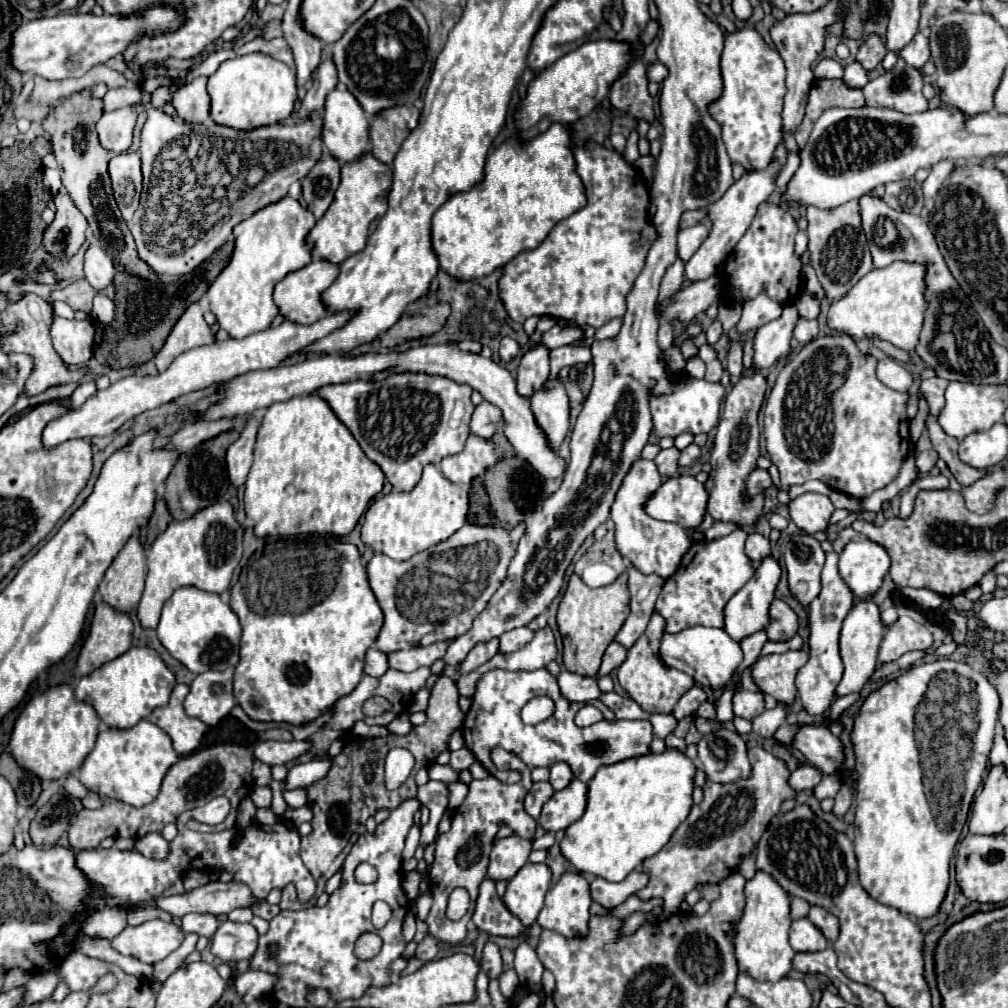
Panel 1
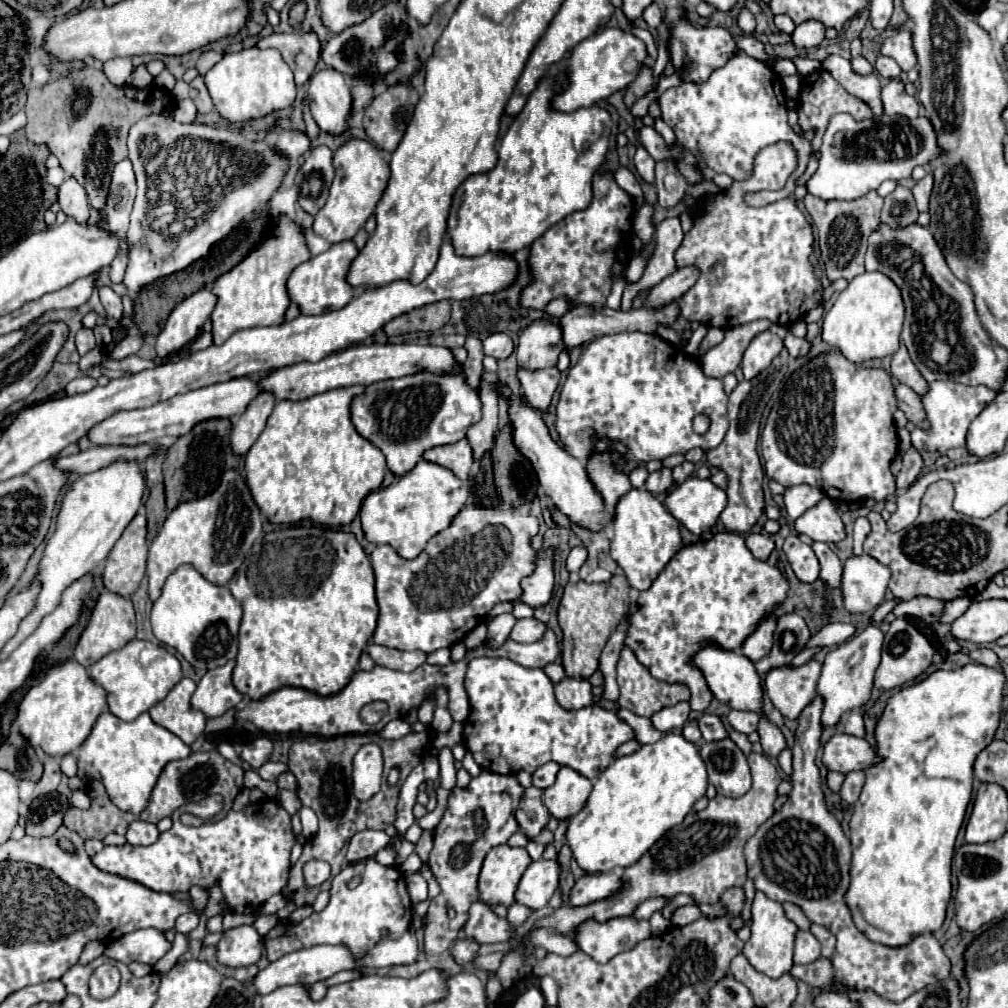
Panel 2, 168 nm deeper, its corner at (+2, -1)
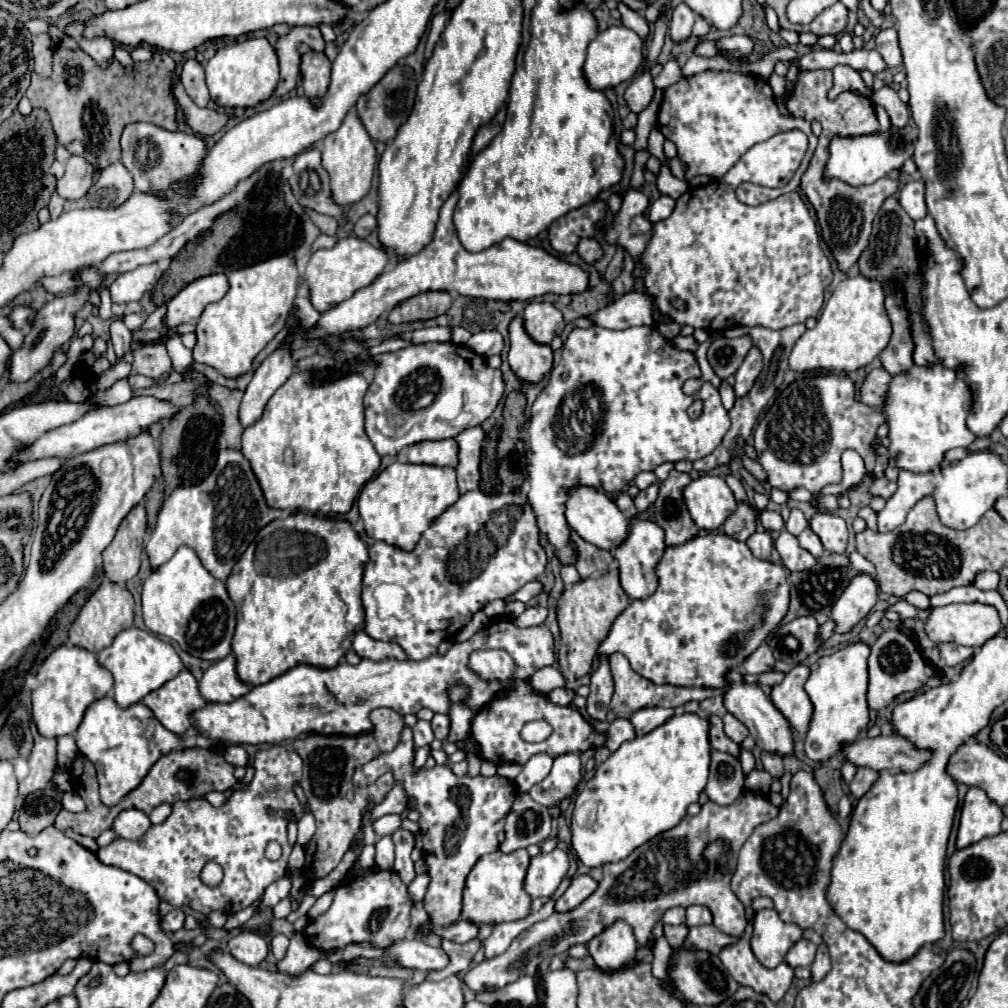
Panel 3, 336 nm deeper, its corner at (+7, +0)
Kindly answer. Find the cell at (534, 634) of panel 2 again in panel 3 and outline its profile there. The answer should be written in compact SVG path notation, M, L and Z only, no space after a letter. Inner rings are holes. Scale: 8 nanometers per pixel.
M534 606L526 608L518 618L514 618L514 624L520 628L528 628L528 626L540 626L544 620L546 620L546 608Z

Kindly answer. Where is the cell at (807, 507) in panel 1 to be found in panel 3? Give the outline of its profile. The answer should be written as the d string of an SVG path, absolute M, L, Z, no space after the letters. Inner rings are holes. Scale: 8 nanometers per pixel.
M818 512L812 518L810 528L818 534L818 538L822 540L822 544L828 552L834 552L834 554L844 554L846 552L848 528L846 528L846 522L840 516Z

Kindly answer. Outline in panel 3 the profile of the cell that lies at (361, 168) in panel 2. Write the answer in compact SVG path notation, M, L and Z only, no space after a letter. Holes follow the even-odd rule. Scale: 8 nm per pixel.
M354 108L346 114L342 126L322 140L322 166L330 174L332 198L336 200L336 204L352 206L368 194L376 168L376 148L364 124L360 124L360 118Z

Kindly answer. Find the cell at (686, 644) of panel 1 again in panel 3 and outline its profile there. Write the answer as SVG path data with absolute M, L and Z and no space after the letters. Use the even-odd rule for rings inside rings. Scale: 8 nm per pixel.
M736 670L728 672L728 682L730 682L730 688L724 694L724 706L730 714L734 714L750 730L750 736L754 738L756 746L762 752L772 752L772 754L778 754L782 758L792 756L794 754L794 738L792 738L790 724L776 710L772 700L760 690L760 686L758 684L746 684Z

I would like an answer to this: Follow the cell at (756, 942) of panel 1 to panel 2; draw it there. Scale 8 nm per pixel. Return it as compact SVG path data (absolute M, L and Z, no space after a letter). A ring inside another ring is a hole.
M755 893L751 905L751 939L743 947L747 961L767 977L781 977L793 967L793 939L797 925L785 917L783 905L779 901L769 901L763 893Z

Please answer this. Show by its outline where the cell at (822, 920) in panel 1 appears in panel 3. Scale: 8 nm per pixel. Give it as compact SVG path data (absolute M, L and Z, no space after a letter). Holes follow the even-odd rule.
M820 944L818 946L818 952L816 952L816 958L810 966L810 972L812 972L812 982L818 982L822 980L828 972L830 972L830 954L828 954L828 948L826 944Z

